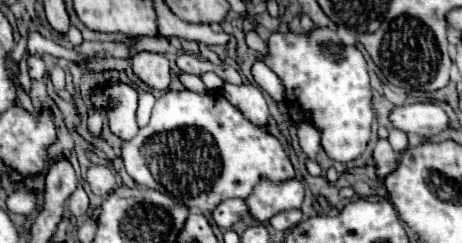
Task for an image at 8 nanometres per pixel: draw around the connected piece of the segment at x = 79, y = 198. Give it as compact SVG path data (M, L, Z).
M78 186L72 196L68 198L68 210L72 216L84 216L88 212L88 194L84 192L82 186Z

